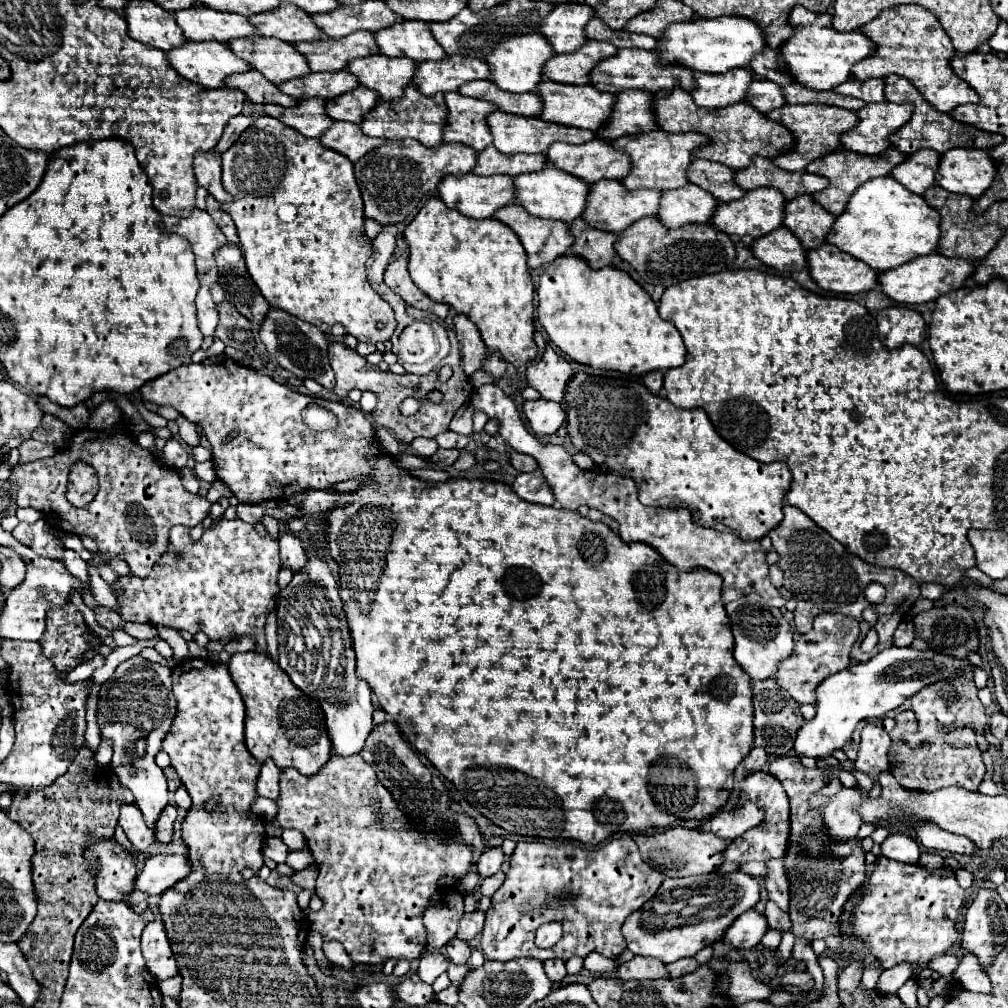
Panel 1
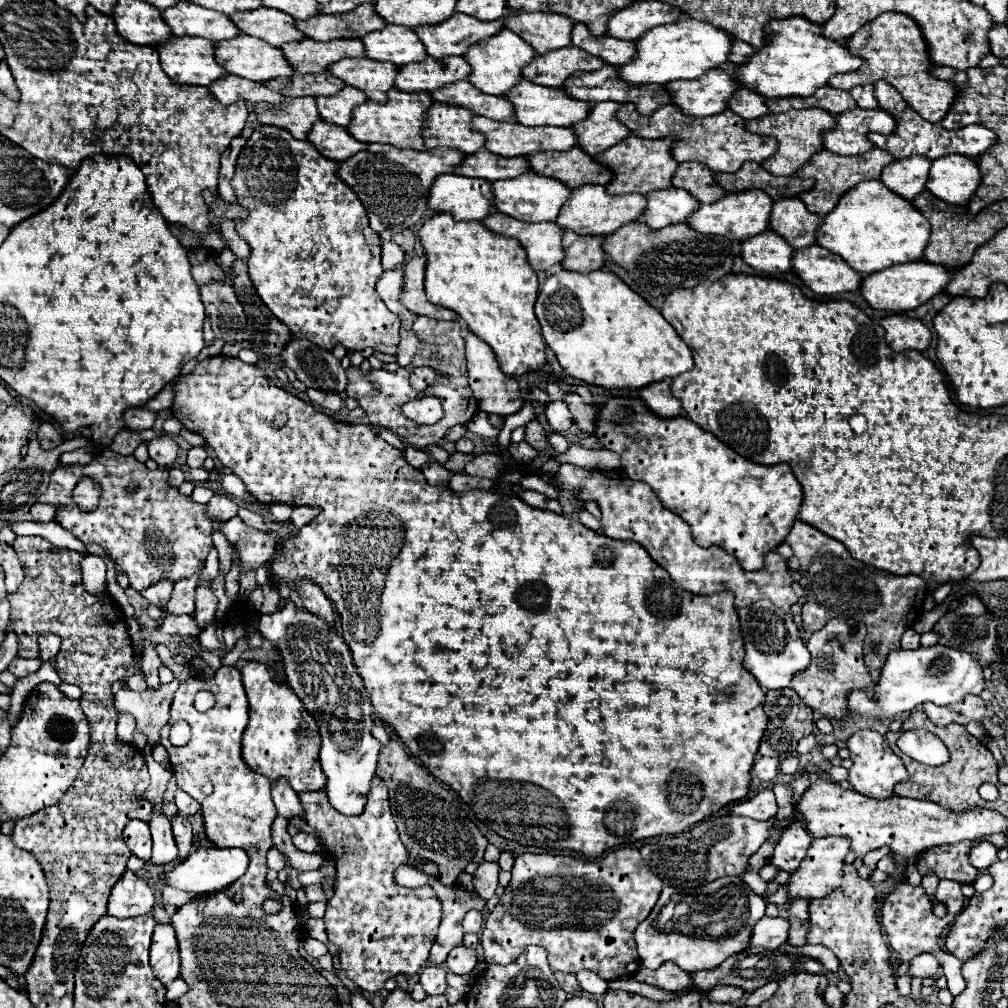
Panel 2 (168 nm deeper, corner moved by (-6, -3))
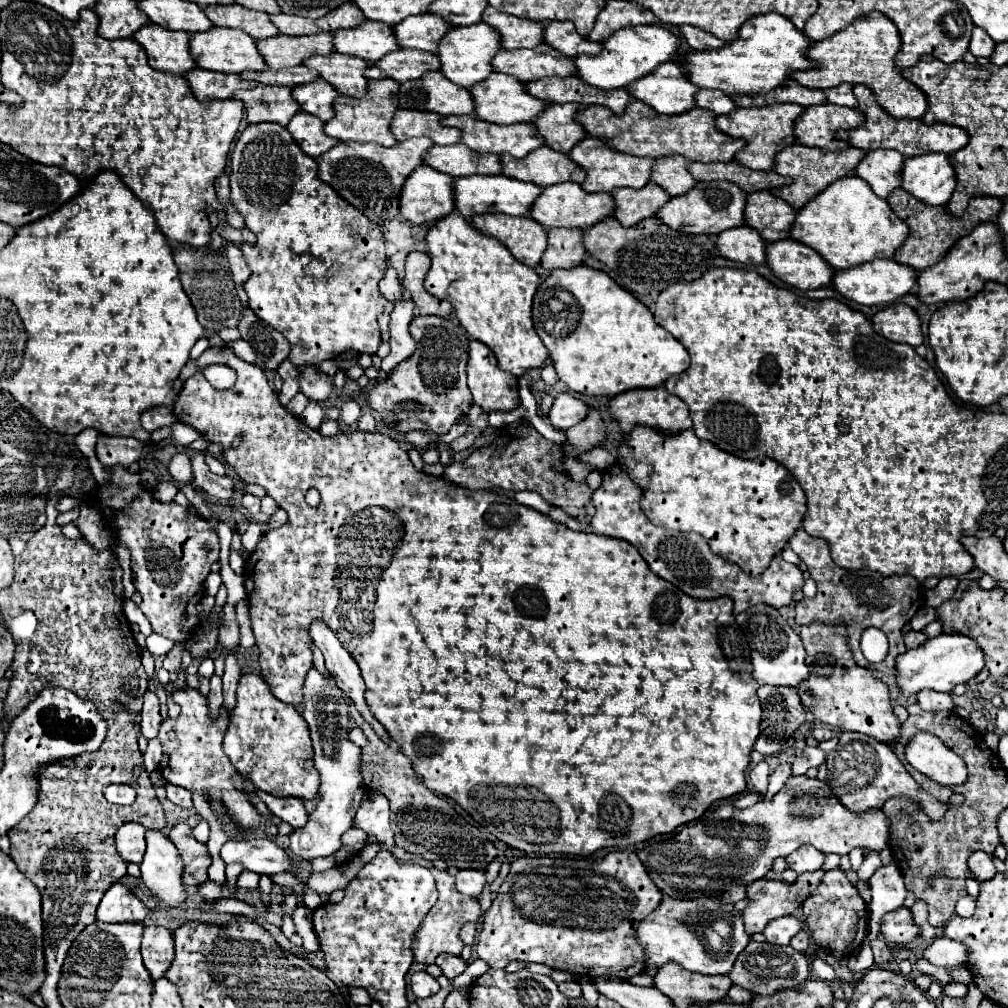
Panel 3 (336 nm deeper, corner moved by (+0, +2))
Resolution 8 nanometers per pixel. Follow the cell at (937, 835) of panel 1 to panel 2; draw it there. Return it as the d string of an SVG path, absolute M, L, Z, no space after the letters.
M982 842L982 844L978 844L978 846L972 848L972 852L970 852L970 862L972 862L972 866L976 866L978 870L984 870L984 868L992 866L992 864L998 860L996 852L998 852L996 846L992 846L992 844L988 844L988 842Z

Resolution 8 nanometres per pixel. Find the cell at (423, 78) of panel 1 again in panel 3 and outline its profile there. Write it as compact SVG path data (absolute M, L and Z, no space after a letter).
M400 49L400 51L388 53L384 59L376 61L376 63L370 63L370 67L364 75L368 75L368 79L396 79L398 83L406 83L406 81L420 79L422 75L426 75L430 71L440 71L440 57L436 53L426 53L426 51L416 51L416 49Z

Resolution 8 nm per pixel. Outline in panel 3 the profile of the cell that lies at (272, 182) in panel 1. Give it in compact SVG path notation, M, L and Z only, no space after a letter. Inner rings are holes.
M278 123L248 125L244 133L240 133L230 157L230 187L232 205L242 213L246 225L258 237L254 245L244 243L240 247L252 269L252 275L244 281L244 291L252 311L290 341L290 361L296 367L302 367L334 359L350 349L374 355L380 345L378 317L394 309L394 303L384 299L378 291L378 281L384 277L386 269L380 225L372 223L328 183L320 181L318 163L296 147L288 129ZM282 177L288 177L290 181L284 183Z

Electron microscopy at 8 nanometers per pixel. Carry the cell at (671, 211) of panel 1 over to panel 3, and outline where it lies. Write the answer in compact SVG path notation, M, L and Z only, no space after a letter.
M648 183L642 189L622 187L612 191L612 197L616 199L616 219L624 227L632 227L648 217L654 217L658 209L670 201L668 191L656 183Z

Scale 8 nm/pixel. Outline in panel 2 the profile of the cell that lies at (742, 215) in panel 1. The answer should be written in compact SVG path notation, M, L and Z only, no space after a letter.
M754 190L738 192L738 194L732 192L722 196L722 200L716 200L714 204L698 206L686 218L686 224L690 228L696 228L696 232L702 232L702 234L718 234L718 236L726 236L728 240L746 240L750 236L756 236L768 230L770 210L772 210L772 200L762 192L754 192Z

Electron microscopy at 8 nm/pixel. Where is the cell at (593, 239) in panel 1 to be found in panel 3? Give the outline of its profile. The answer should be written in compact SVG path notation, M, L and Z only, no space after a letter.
M550 229L548 231L548 249L546 253L542 255L542 261L540 265L548 271L560 267L560 269L572 269L572 267L578 267L582 265L586 257L586 247L582 243L582 231L580 229Z

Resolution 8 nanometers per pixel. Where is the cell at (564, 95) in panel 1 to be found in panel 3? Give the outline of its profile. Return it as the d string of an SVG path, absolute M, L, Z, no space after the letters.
M492 73L488 79L484 79L484 83L478 83L470 91L472 91L472 97L476 99L476 115L490 123L510 125L510 123L534 121L548 107L548 103L544 103L542 99L528 95L526 83L516 81L512 75L504 75L504 73Z

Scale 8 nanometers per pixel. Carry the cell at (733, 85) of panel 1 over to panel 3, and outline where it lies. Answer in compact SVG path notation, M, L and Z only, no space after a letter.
M664 63L664 67L656 69L656 75L646 75L640 83L628 87L628 91L654 107L664 115L680 115L696 107L698 87L690 81L684 71L684 63Z

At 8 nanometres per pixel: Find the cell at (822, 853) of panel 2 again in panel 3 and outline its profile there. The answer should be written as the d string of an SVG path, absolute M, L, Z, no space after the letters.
M818 869L818 871L812 871L812 873L798 875L798 879L794 883L784 883L784 881L776 881L776 879L758 879L754 883L750 883L748 885L748 897L752 899L752 903L744 909L746 931L750 935L758 933L758 931L762 931L766 927L766 923L770 919L794 913L804 903L804 899L822 883L822 877L824 877L824 871Z

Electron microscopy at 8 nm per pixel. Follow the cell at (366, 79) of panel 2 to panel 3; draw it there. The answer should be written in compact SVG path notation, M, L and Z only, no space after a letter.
M332 53L332 55L314 55L312 59L306 59L304 65L318 71L320 77L328 83L332 83L338 93L362 99L368 95L368 79L364 77L364 71L368 69L368 61L352 55Z

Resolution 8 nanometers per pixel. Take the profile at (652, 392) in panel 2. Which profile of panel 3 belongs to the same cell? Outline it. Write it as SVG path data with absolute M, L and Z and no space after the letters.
M658 385L658 387L652 387L652 389L630 389L630 391L624 391L624 393L616 395L610 401L610 413L614 415L614 419L618 419L622 433L632 431L632 427L636 423L652 425L652 427L668 431L668 433L684 431L684 429L688 429L692 425L686 403L680 401L676 395L670 395L664 389L664 385Z

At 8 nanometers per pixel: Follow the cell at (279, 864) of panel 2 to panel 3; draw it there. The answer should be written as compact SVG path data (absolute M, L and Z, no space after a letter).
M240 839L226 841L222 847L222 861L226 865L240 863L244 869L254 873L276 875L290 871L290 857L272 839Z

